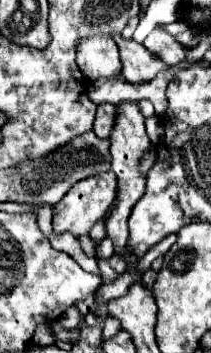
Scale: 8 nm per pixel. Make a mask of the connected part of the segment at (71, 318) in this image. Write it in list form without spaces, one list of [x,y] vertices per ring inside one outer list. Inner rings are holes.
[[[76,306],[68,308],[59,318],[59,323],[65,329],[76,328],[82,320],[82,315]]]

